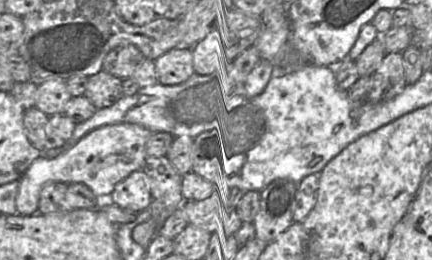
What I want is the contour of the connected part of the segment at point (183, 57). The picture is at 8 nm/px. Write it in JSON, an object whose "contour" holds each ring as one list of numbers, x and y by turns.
{"contour":[[172,49,154,61,157,82,172,86,194,74,191,49]]}

